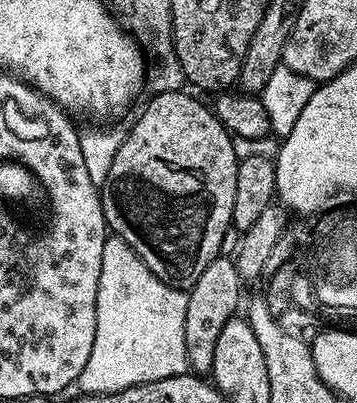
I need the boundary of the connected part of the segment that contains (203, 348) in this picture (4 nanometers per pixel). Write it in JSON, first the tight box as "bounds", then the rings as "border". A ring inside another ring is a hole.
{"bounds":[185,255,245,373],"border":[[[218,255],[201,273],[201,278],[187,292],[185,310],[185,350],[187,366],[192,373],[210,373],[213,366],[213,350],[217,350],[217,338],[221,338],[221,329],[240,311],[239,299],[243,296],[245,281],[239,276],[234,259]]]}

